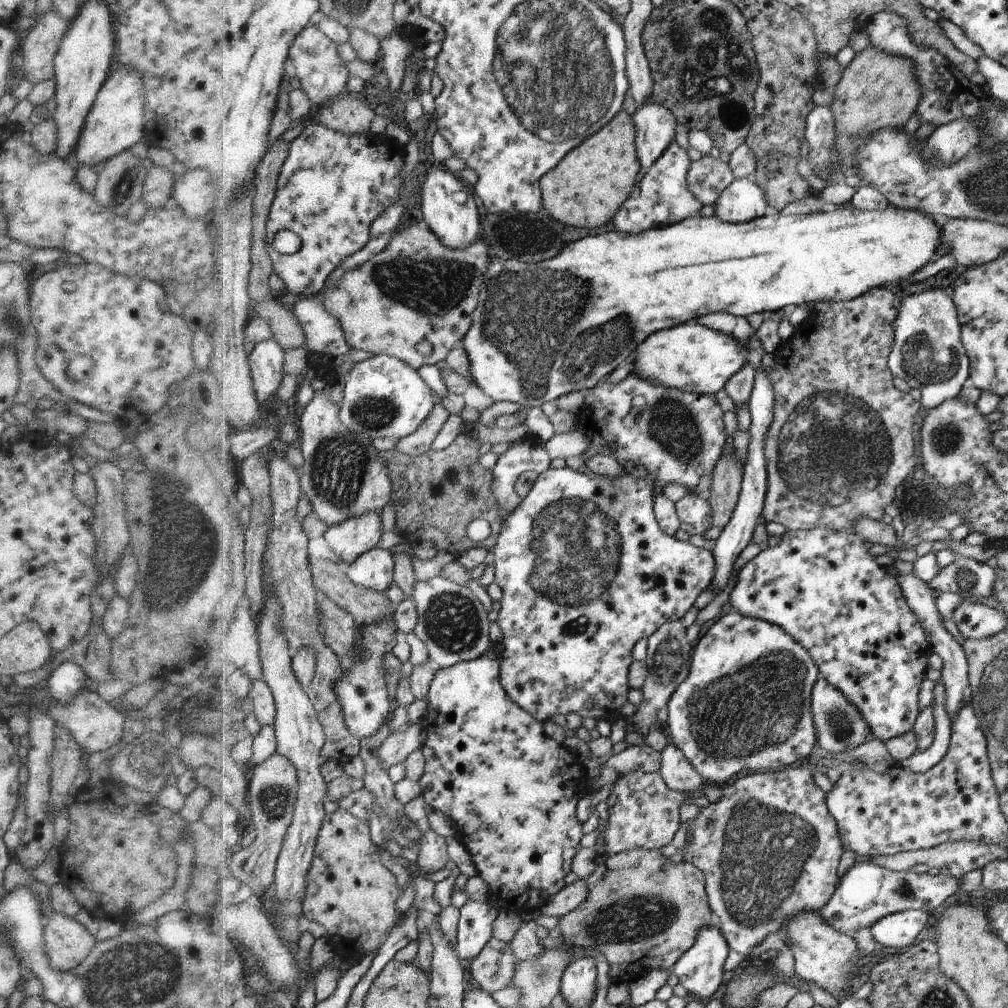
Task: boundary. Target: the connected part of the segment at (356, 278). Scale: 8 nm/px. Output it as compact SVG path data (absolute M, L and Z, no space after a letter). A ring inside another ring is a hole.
M414 221L398 229L382 254L378 254L358 270L348 272L338 282L338 288L328 288L322 293L326 296L326 308L330 314L342 320L344 334L355 349L378 356L397 356L420 370L426 364L435 365L446 360L458 343L465 340L466 332L473 326L473 313L480 306L481 287L485 284L491 258L482 240L476 240L468 248L450 248L430 226ZM424 340L432 344L431 356L418 352L416 344Z

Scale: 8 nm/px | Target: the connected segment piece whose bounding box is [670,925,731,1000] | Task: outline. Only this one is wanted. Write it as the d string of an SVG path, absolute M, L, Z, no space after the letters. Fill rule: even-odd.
M717 925L706 926L701 929L694 946L681 956L670 972L678 976L679 983L686 988L689 998L710 999L710 996L714 996L714 992L723 985L724 964L730 951L722 930Z

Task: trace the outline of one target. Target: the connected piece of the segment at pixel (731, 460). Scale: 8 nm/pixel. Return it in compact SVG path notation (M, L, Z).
M736 452L724 454L712 474L712 488L706 497L712 507L712 526L724 528L733 518L741 494L745 466L736 460Z

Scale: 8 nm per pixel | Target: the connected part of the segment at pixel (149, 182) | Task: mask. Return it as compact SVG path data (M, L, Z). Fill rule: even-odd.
M154 165L147 172L142 200L148 207L165 207L166 202L173 196L175 178L167 168Z

